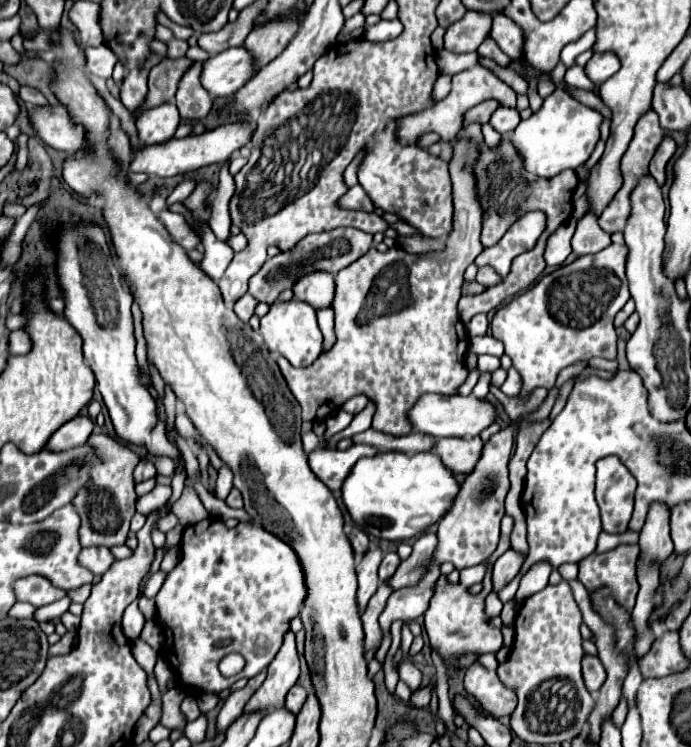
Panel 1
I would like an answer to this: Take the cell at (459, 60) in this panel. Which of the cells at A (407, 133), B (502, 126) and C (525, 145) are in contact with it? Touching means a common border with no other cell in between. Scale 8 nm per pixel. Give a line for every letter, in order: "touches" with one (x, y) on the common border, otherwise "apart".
A: touches (464, 69)
B: apart
C: apart

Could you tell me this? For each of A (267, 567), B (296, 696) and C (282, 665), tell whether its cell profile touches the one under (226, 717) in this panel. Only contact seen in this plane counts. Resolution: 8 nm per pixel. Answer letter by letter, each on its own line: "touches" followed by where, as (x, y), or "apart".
A: touches (258, 673)
B: apart
C: touches (256, 690)

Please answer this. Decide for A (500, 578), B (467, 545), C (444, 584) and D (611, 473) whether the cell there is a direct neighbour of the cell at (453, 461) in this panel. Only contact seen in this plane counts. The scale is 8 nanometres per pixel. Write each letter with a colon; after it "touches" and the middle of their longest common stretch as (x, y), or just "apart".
A: apart
B: touches (478, 459)
C: apart
D: apart

